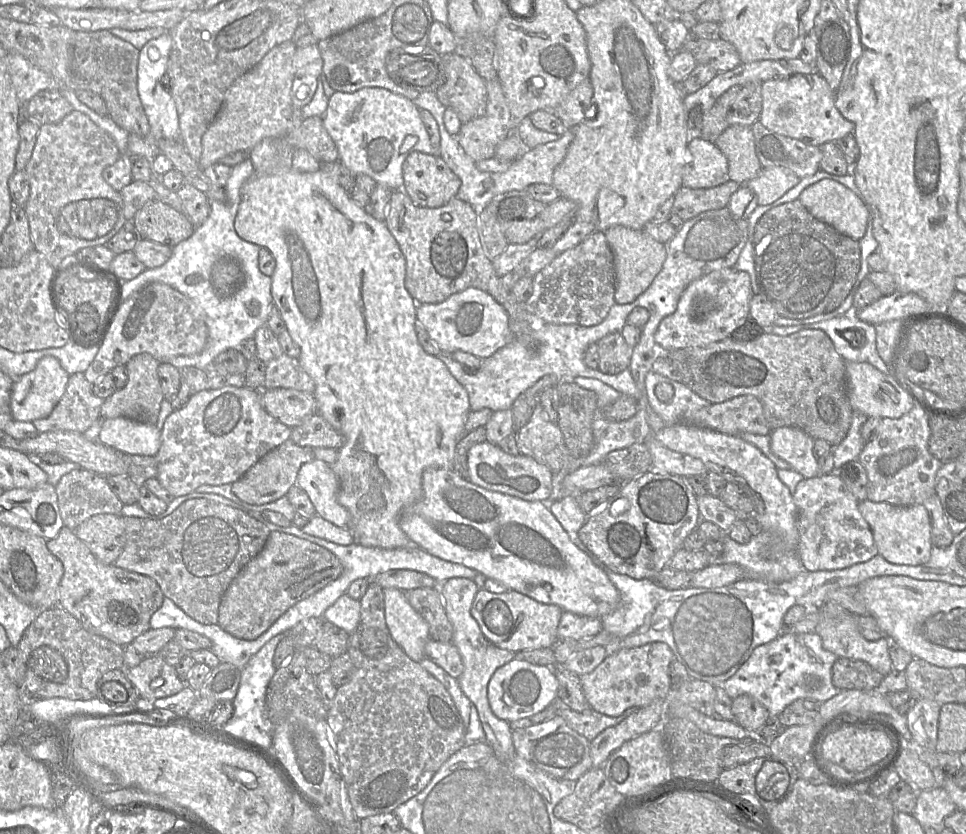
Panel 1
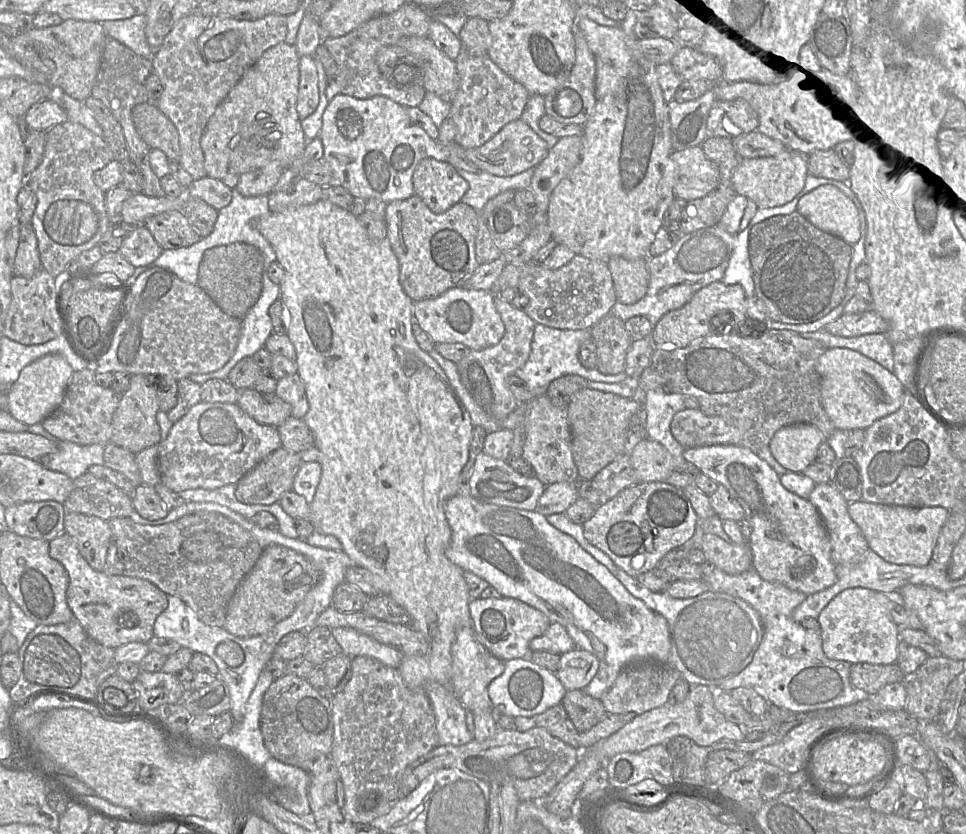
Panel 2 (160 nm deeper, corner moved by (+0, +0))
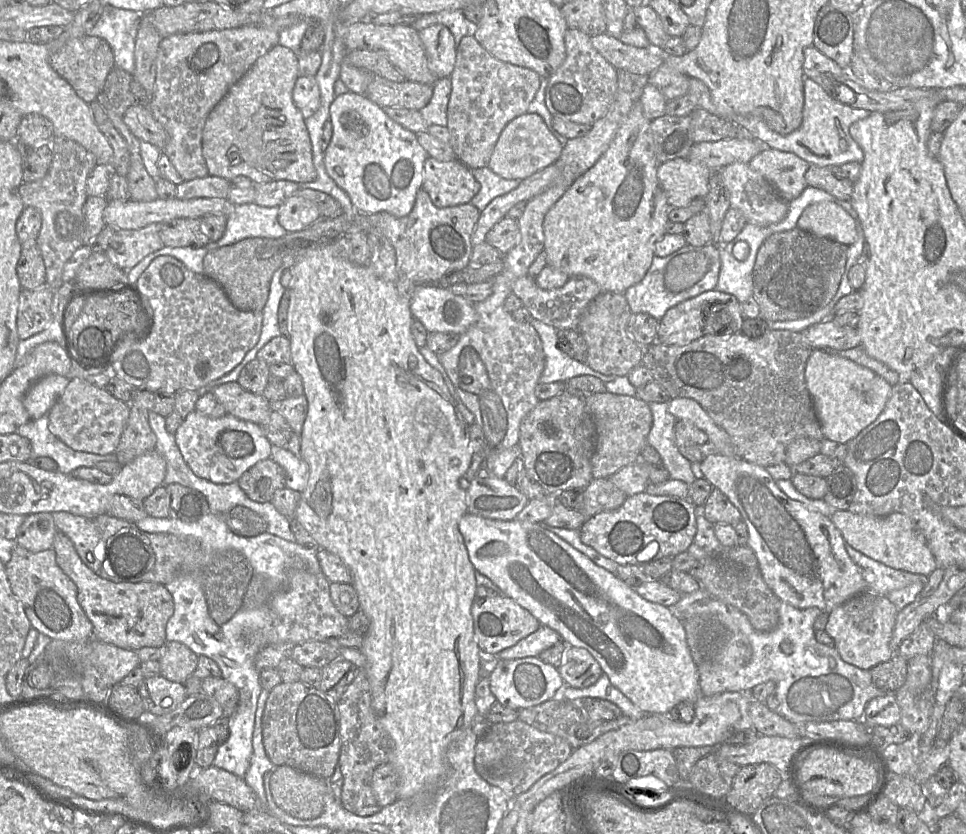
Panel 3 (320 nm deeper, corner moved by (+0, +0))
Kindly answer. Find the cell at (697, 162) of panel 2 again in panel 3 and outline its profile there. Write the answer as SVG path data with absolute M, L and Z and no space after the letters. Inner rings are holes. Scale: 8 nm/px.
M676 158L659 165L657 177L670 208L686 207L695 199L704 199L709 192L712 172L707 166L694 163L687 158Z

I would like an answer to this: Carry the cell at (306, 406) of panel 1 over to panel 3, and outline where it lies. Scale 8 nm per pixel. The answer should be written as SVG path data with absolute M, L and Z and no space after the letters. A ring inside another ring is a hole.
M237 382L220 385L211 391L228 415L261 426L270 419L272 404L263 395L244 390Z

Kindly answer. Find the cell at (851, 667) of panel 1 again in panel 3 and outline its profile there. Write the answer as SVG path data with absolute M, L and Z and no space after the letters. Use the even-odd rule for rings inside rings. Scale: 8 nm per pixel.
M896 652L887 662L872 667L870 674L877 688L895 693L906 682L908 661Z

